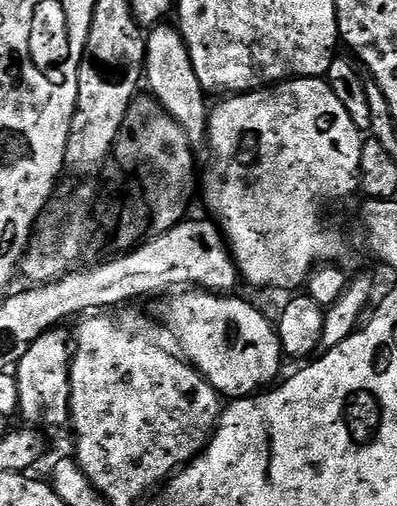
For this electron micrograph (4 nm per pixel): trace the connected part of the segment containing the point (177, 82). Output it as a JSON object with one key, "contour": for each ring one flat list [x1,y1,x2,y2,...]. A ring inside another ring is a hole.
{"contour":[[161,24,147,31,148,51,144,65,146,86,151,97,159,102,160,107,167,112,186,132,189,144,193,148,203,147,208,137,208,116,210,102,207,102,206,91,194,72,194,64,190,60,188,45,175,25]]}

